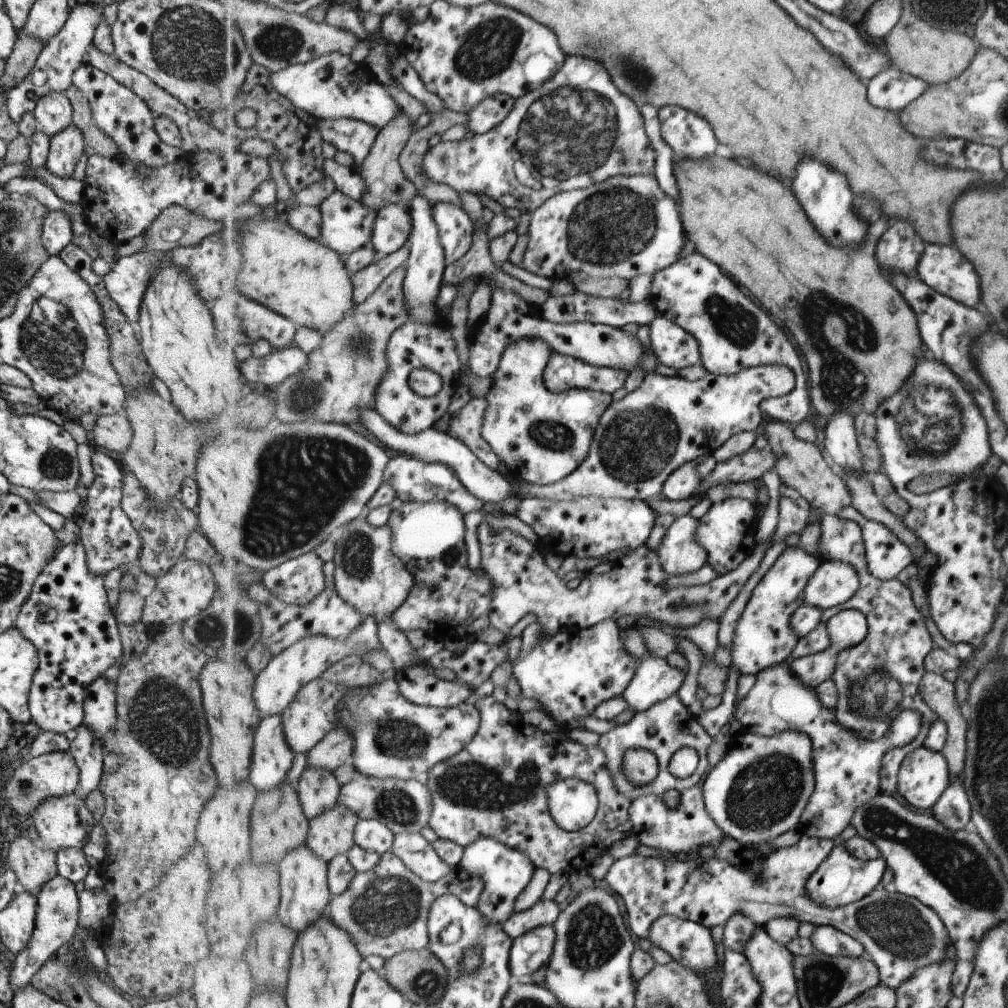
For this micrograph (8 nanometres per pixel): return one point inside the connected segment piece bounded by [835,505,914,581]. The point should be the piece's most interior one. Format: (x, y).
(886, 555)

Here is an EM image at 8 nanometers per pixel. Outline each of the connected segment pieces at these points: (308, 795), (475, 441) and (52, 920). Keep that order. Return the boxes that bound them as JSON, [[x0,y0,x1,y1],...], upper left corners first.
[[297,767,342,820],[448,399,501,470],[9,875,78,992]]

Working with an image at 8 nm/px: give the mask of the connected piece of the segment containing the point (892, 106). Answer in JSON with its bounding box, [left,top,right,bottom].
[869,66,933,112]

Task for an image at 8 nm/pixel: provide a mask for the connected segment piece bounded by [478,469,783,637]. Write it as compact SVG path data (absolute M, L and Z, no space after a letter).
M775 469L761 478L768 488L770 501L764 514L759 516L756 548L737 570L719 575L702 585L667 588L671 575L662 568L660 556L647 546L640 546L625 555L621 561L612 563L609 572L598 574L591 571L578 587L571 589L545 562L543 551L533 544L505 529L495 532L483 522L478 537L482 550L482 568L494 582L494 599L490 621L493 627L507 634L526 614L535 614L537 623L544 626L544 637L558 632L588 629L607 619L619 620L621 616L657 621L671 629L688 629L701 624L705 619L722 620L728 608L735 603L747 581L759 570L766 552L776 537L779 522L780 488L783 484Z

